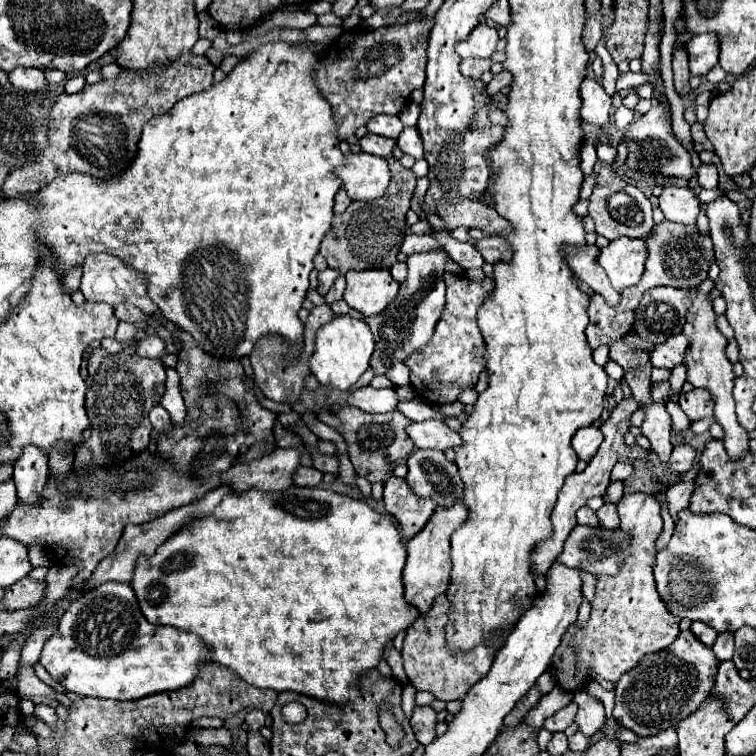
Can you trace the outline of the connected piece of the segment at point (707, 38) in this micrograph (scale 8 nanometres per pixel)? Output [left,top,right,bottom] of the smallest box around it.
[685,34,719,76]

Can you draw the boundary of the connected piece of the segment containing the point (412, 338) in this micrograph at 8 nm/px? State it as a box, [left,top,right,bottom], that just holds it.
[365,248,449,374]

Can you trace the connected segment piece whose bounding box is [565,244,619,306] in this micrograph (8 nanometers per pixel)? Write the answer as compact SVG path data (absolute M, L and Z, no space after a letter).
M585 246L585 248L567 248L565 256L569 260L569 266L573 274L583 280L587 286L591 286L595 292L599 292L607 304L619 306L619 292L613 290L611 282L607 280L607 274L597 262L599 248L597 246Z

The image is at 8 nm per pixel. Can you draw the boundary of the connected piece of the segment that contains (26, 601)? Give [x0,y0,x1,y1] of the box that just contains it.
[1,578,45,610]

